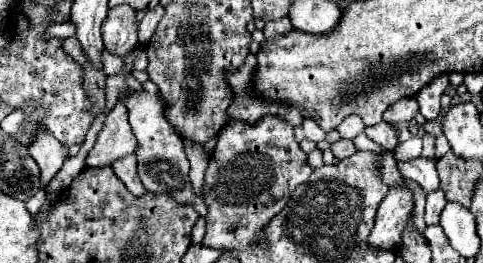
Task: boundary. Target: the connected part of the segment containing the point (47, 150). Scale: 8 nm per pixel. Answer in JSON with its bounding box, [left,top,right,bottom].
[29,130,69,184]

